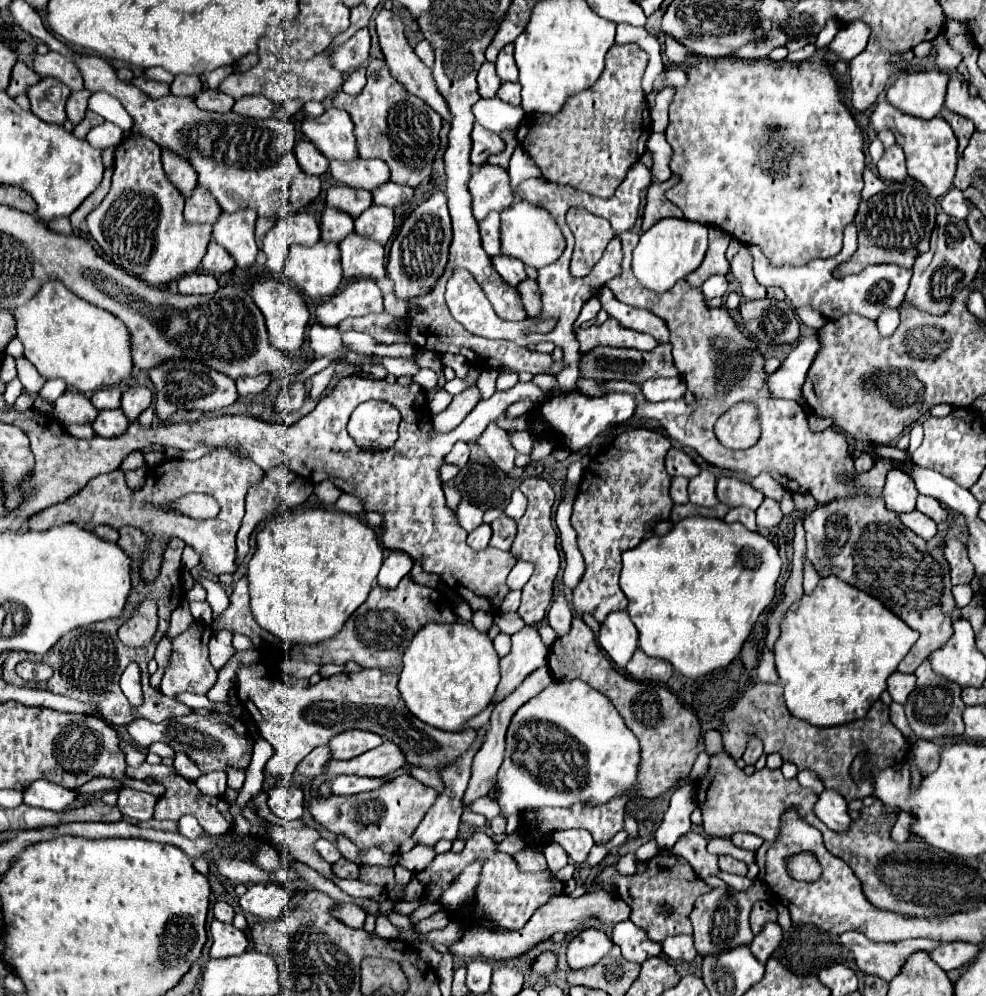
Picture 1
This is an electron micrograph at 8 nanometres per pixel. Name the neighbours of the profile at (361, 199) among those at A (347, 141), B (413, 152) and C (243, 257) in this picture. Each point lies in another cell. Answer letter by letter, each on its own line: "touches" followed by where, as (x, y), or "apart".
A: apart
B: apart
C: apart

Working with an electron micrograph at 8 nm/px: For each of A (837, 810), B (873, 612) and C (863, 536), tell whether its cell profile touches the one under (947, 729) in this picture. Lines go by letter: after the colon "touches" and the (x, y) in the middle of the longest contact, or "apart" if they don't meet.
A: apart
B: touches (912, 689)
C: touches (919, 664)

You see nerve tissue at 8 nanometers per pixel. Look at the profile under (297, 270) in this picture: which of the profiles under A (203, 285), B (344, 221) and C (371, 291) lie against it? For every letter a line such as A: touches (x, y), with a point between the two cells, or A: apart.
A: apart
B: touches (329, 241)
C: touches (333, 294)

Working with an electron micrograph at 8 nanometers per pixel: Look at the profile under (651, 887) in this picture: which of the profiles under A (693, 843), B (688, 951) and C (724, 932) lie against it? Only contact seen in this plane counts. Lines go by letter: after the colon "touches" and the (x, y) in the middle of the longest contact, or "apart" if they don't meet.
A: touches (690, 864)
B: touches (676, 935)
C: touches (692, 909)

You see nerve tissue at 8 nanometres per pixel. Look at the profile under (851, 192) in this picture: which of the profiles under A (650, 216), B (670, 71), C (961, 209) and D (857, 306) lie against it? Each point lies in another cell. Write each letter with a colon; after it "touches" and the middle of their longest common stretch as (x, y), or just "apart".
A: touches (669, 199)
B: touches (686, 78)
C: apart
D: touches (809, 260)

